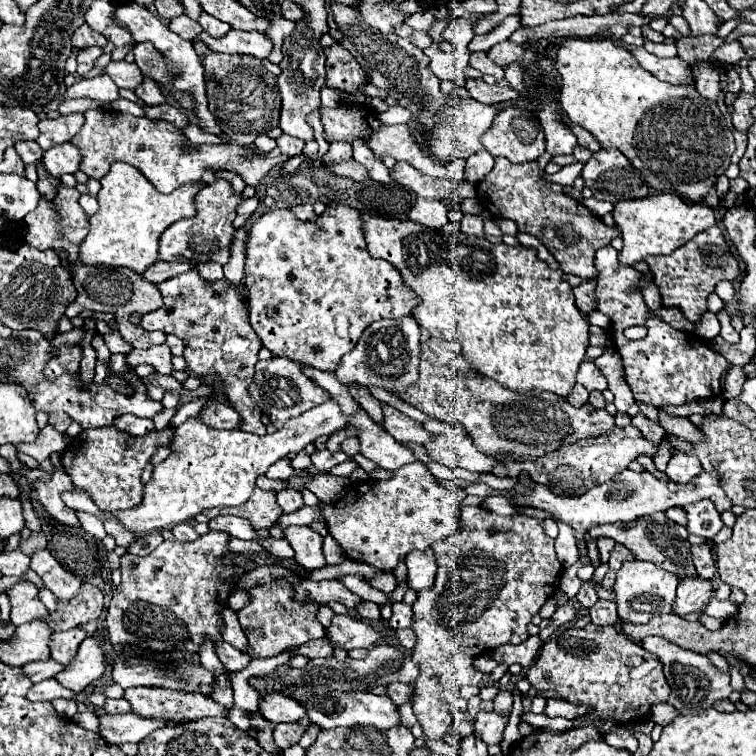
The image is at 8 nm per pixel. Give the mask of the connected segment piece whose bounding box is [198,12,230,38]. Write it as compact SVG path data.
M206 12L200 14L198 24L204 28L204 32L208 32L208 34L214 36L214 38L220 38L220 36L224 36L226 32L230 32L230 26L228 26L228 24L218 22L214 16L210 16L210 14L206 14Z

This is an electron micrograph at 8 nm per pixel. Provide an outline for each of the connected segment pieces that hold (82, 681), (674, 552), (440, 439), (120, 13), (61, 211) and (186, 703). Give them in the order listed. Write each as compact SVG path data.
M102 632L86 638L80 644L78 654L74 656L74 662L70 662L70 666L66 666L54 678L64 688L70 688L74 690L74 694L80 694L88 684L98 680L106 670L106 654L102 650L102 644L104 644Z
M664 512L650 514L650 516L642 516L630 528L624 528L624 522L620 522L620 524L616 522L616 524L610 524L610 526L596 526L594 530L590 530L590 536L592 538L608 536L608 538L624 544L626 548L630 548L638 560L648 560L648 562L656 564L658 568L676 574L678 578L686 578L686 576L692 576L694 578L696 576L694 564L692 564L692 558L690 558L688 530L684 526L668 520Z
M426 420L422 426L430 432L430 442L426 442L426 454L446 468L464 468L470 472L488 474L494 466L494 458L476 450L472 438L462 432L460 426L450 426L440 420Z
M126 4L126 6L118 6L116 12L114 12L114 20L122 26L128 28L128 32L132 34L132 38L136 42L152 42L156 46L156 50L164 56L166 64L168 64L168 72L174 74L172 78L172 86L174 90L178 92L186 92L192 96L194 100L194 110L192 110L192 116L198 120L198 126L202 128L202 132L208 132L208 134L216 134L216 136L222 136L222 128L216 124L214 116L210 114L208 110L208 102L206 102L206 84L204 84L204 66L200 62L200 58L196 56L194 48L192 48L192 42L188 40L182 40L178 38L178 34L170 32L166 24L162 24L160 18L152 16L148 8L144 6L138 6L138 4Z
M62 182L56 188L56 196L52 200L46 200L44 196L40 196L38 208L34 212L26 214L26 218L24 218L24 224L26 224L24 242L38 248L38 250L54 250L54 252L64 250L68 262L76 262L78 260L78 246L88 234L88 216L80 208L78 198L80 198L80 192L76 188L64 186Z
M128 688L124 690L124 698L130 702L132 712L144 718L166 718L174 722L190 722L204 716L228 716L228 710L216 704L212 698L202 694L188 694L188 692L174 692L166 688Z

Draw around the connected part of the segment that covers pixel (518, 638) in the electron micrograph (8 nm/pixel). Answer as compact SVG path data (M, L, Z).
M462 506L462 522L460 522L460 528L444 538L444 540L436 540L432 542L432 550L436 554L436 562L438 562L438 572L436 572L436 580L434 580L434 586L430 590L420 590L418 592L418 598L416 602L412 604L412 612L414 612L414 622L412 622L412 630L416 632L416 646L412 648L412 660L414 664L418 664L420 668L420 674L418 678L412 682L412 708L414 708L414 716L418 718L418 722L422 724L424 728L424 734L432 740L442 740L450 728L450 702L454 698L460 696L460 688L462 686L478 686L480 680L482 680L482 674L474 668L474 658L478 658L478 654L488 654L490 650L502 646L502 644L522 644L524 640L528 640L528 624L532 622L532 616L540 612L540 608L544 606L544 602L554 596L558 584L560 584L560 576L562 576L562 564L560 560L556 558L556 552L554 552L554 540L546 534L542 534L542 522L538 518L534 518L532 522L528 522L530 516L526 514L518 514L518 516L500 516L500 514L494 514L482 506Z

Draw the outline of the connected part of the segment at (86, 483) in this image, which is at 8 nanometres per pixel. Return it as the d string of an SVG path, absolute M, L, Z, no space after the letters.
M116 426L82 430L80 436L68 444L62 456L62 464L68 476L72 478L72 482L84 492L88 492L92 502L100 510L128 510L142 502L144 484L140 482L140 474L146 462L150 460L158 444L170 444L172 438L174 438L174 428L154 430L138 438L128 436Z

